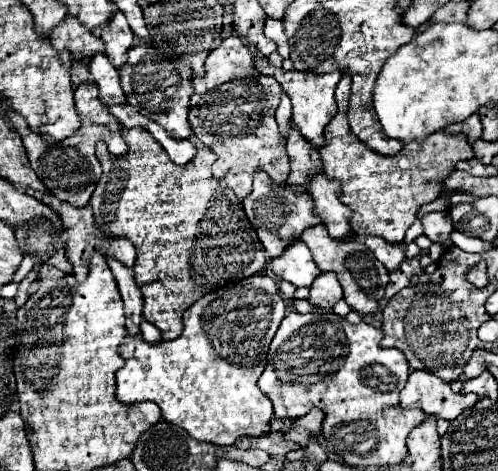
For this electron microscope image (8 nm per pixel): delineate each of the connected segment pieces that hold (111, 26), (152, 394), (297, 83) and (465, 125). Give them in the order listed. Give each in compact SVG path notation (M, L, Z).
M118 11L110 23L102 29L94 29L92 31L98 39L104 41L106 45L106 57L110 59L110 63L120 69L126 63L126 53L128 49L134 45L134 33L126 21L126 17Z
M228 285L228 287L222 287L214 293L208 293L204 295L200 301L196 301L190 309L186 309L184 313L184 331L180 333L180 337L176 337L174 341L160 341L156 345L150 345L142 339L142 335L138 337L126 337L124 339L124 345L120 347L120 355L124 357L126 365L116 373L116 381L118 381L118 389L116 389L116 399L124 405L134 405L134 403L140 403L140 401L152 401L156 403L160 409L162 409L162 417L164 421L168 423L174 423L178 427L182 427L190 437L198 439L198 441L208 441L208 443L214 443L214 445L234 445L240 437L260 437L268 431L268 423L274 415L272 411L272 401L260 391L260 387L256 385L258 383L258 377L262 375L264 367L266 367L266 353L268 353L268 345L274 337L274 333L278 331L280 327L280 321L286 317L286 303L282 299L280 293L266 293L266 291L258 291L254 289L252 285Z
M256 55L256 69L258 73L274 75L276 81L282 85L282 91L290 97L292 101L292 125L300 129L302 137L312 143L312 147L322 147L324 145L324 127L330 123L330 119L336 113L336 101L334 101L334 89L342 77L342 73L326 73L326 75L314 75L314 73L300 73L300 71L284 71L276 69L274 65L268 63L266 57Z
M474 113L474 115L470 115L466 121L450 125L448 129L444 129L444 133L448 133L448 135L464 133L464 135L466 135L466 137L470 137L472 141L476 141L476 139L480 139L480 137L482 137L482 123L480 123L480 117Z

